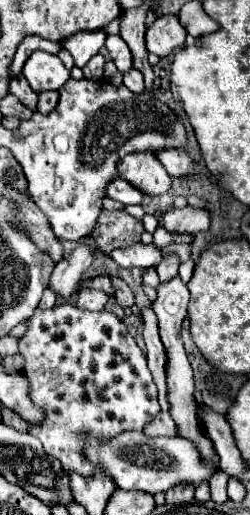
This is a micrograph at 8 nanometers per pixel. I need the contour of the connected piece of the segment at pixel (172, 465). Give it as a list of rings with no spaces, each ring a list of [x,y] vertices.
[[[129,432],[113,438],[109,446],[97,446],[97,442],[93,442],[93,446],[89,446],[89,450],[85,452],[89,452],[91,462],[101,462],[101,466],[105,466],[105,472],[121,490],[141,490],[153,496],[159,492],[167,492],[169,488],[179,484],[205,484],[217,472],[213,462],[203,460],[197,446],[181,436],[151,438],[145,434]]]

